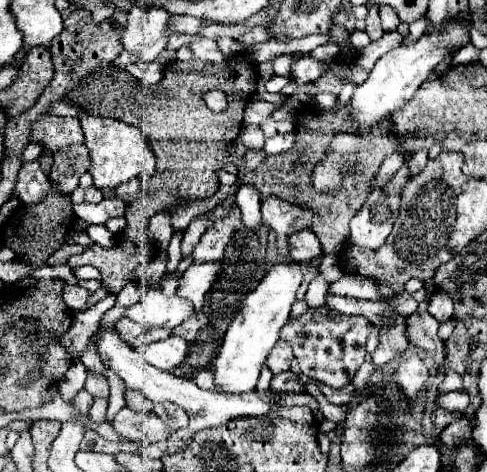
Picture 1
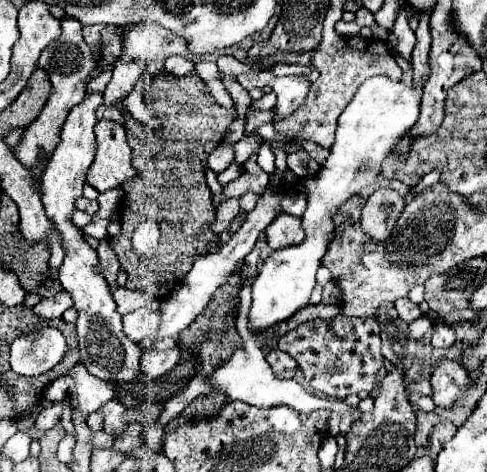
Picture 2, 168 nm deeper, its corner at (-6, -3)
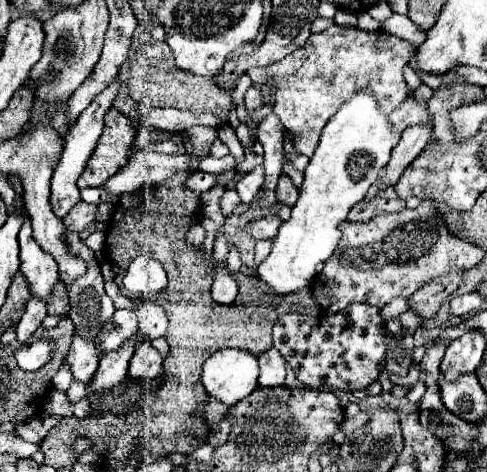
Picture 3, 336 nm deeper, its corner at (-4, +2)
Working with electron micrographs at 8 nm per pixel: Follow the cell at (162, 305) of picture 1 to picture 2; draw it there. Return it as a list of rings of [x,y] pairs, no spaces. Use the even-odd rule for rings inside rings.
[[[138,309],[128,313],[122,317],[122,327],[130,341],[140,343],[144,337],[152,337],[154,331],[158,331],[158,311]]]

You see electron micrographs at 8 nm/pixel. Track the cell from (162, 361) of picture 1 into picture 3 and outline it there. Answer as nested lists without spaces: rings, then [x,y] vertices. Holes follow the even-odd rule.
[[[146,340],[136,348],[136,352],[134,352],[132,360],[130,360],[128,374],[132,378],[152,380],[152,378],[162,374],[162,362],[164,362],[164,356],[152,346],[150,340]]]

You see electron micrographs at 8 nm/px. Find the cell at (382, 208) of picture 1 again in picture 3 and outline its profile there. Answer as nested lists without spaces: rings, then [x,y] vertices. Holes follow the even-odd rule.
[[[428,116],[428,122],[424,126],[410,126],[408,130],[402,132],[400,142],[392,150],[392,158],[390,158],[388,166],[384,168],[382,190],[388,186],[394,186],[400,180],[406,166],[424,150],[424,146],[428,144],[428,138],[432,134],[432,122],[434,122],[434,118]]]

